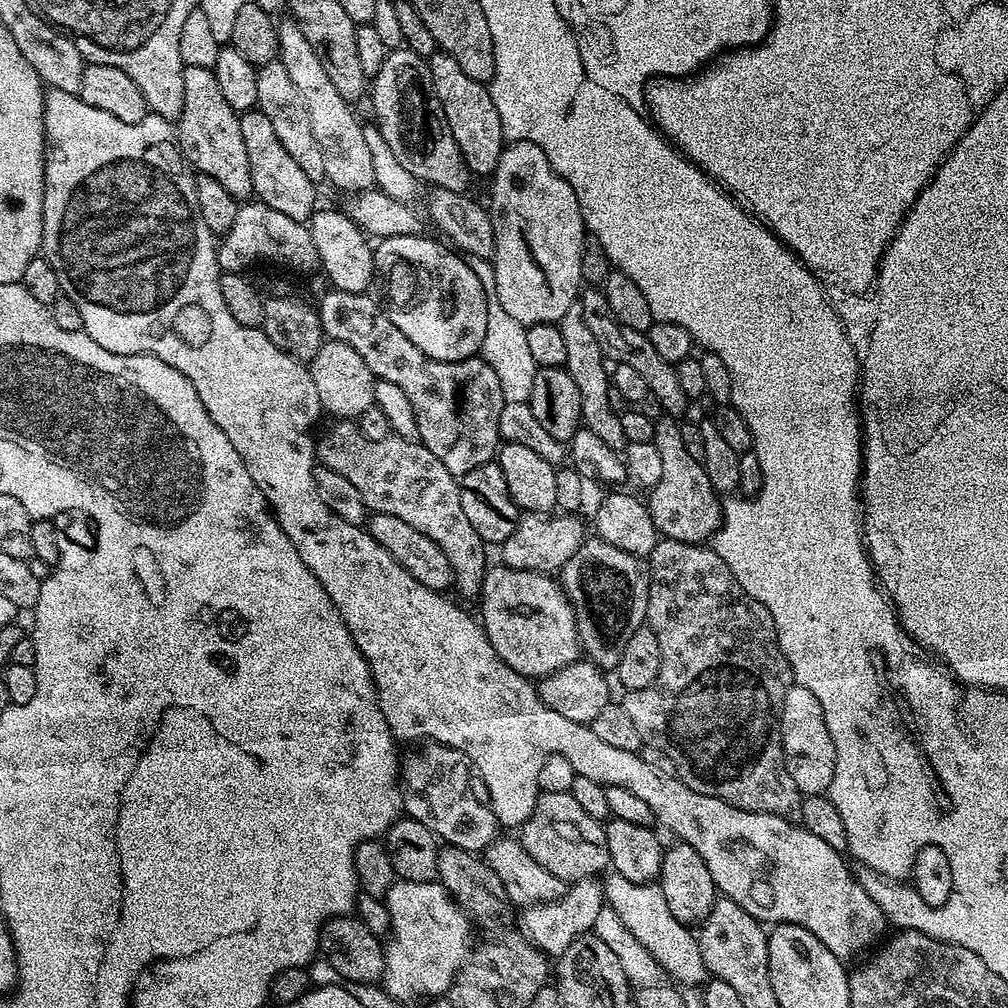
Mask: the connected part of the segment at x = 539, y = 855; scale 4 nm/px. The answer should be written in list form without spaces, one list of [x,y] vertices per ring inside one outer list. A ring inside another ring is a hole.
[[[541,792],[530,818],[519,829],[518,839],[538,866],[546,866],[550,874],[566,882],[599,877],[599,872],[609,867],[604,824],[590,818],[590,814],[574,802],[571,792]]]

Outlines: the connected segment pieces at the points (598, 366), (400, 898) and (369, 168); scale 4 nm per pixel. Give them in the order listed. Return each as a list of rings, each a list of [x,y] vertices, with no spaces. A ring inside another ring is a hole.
[[[580,303],[572,304],[570,310],[566,310],[566,314],[558,323],[562,330],[562,339],[566,342],[564,367],[568,369],[570,378],[574,378],[574,386],[578,386],[580,418],[583,427],[598,434],[598,438],[602,438],[602,442],[606,442],[606,446],[610,446],[618,453],[623,453],[626,441],[622,434],[622,422],[619,415],[611,410],[609,399],[606,398],[606,390],[610,385],[610,368],[606,363],[604,352],[598,346],[598,341],[594,339],[593,332],[586,327]]]
[[[400,880],[392,885],[386,897],[388,906],[388,921],[390,935],[384,944],[384,975],[382,987],[385,992],[392,995],[395,1000],[407,1002],[415,996],[428,996],[427,998],[440,998],[444,992],[456,983],[456,973],[461,964],[469,955],[468,943],[472,940],[472,928],[469,917],[463,908],[452,899],[451,892],[439,882],[427,884],[426,882],[410,882]]]
[[[284,19],[279,21],[276,29],[280,47],[278,59],[282,66],[286,66],[294,86],[298,86],[302,102],[306,102],[306,110],[310,114],[310,127],[314,129],[314,139],[318,146],[322,146],[322,162],[326,166],[324,180],[336,188],[341,188],[345,194],[371,189],[376,180],[370,149],[363,138],[365,125],[358,119],[353,105],[344,100],[342,94],[338,94],[334,82],[330,82],[330,74],[326,74],[326,66],[318,49],[306,42],[306,34],[302,34],[295,20]]]

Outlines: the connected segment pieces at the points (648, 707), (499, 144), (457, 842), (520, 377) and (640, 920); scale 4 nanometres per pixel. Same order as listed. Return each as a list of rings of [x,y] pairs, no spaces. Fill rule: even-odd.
[[[667,538],[657,539],[654,550],[646,558],[648,573],[650,574],[650,598],[648,599],[648,618],[646,624],[657,635],[658,642],[662,646],[662,666],[656,675],[656,681],[642,690],[634,690],[625,695],[622,706],[630,718],[634,718],[634,726],[644,735],[649,745],[659,748],[667,757],[674,760],[677,767],[677,776],[684,781],[686,786],[698,790],[703,796],[716,796],[722,802],[726,802],[735,808],[761,812],[762,814],[774,814],[784,820],[799,821],[801,794],[798,786],[794,786],[794,778],[784,765],[784,751],[782,750],[782,738],[780,737],[780,707],[784,701],[786,690],[792,687],[792,667],[788,659],[782,654],[780,643],[776,640],[776,627],[774,618],[762,602],[758,602],[750,594],[746,594],[744,585],[738,582],[738,578],[722,562],[722,558],[716,549],[704,544],[687,544]]]
[[[437,50],[433,56],[427,57],[430,70],[430,82],[434,86],[434,94],[442,106],[442,114],[450,126],[450,134],[454,134],[454,142],[458,142],[458,150],[466,162],[469,173],[473,177],[491,177],[498,166],[498,158],[506,143],[502,130],[502,118],[498,118],[498,106],[494,106],[494,98],[487,83],[470,78],[458,62],[450,54]]]
[[[435,742],[417,748],[420,749],[410,753],[405,760],[403,757],[398,764],[403,815],[409,820],[422,822],[422,826],[429,828],[445,845],[483,853],[498,838],[498,821],[491,807],[472,793],[468,757],[457,748]]]
[[[469,256],[467,261],[470,270],[474,270],[474,274],[478,274],[478,282],[482,282],[482,290],[486,294],[486,302],[488,303],[486,338],[482,342],[479,355],[492,367],[494,374],[498,374],[498,382],[505,401],[527,404],[530,390],[534,386],[534,374],[537,367],[526,343],[526,327],[514,322],[514,318],[510,318],[510,314],[506,314],[506,310],[502,310],[502,302],[498,302],[498,290],[494,282],[491,260]]]
[[[613,872],[607,876],[609,877],[607,879],[605,877],[603,881],[607,905],[619,916],[624,926],[634,934],[634,938],[649,950],[661,969],[666,974],[669,973],[673,981],[679,980],[676,982],[683,987],[697,986],[698,988],[706,984],[710,973],[702,960],[700,941],[687,925],[674,918],[659,883],[634,883]]]

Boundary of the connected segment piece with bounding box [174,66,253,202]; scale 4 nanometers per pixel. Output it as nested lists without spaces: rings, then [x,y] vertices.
[[[190,66],[182,74],[182,90],[184,105],[174,132],[185,160],[199,175],[217,180],[237,202],[247,201],[253,195],[250,158],[246,158],[240,117],[222,95],[218,78],[210,68]]]

